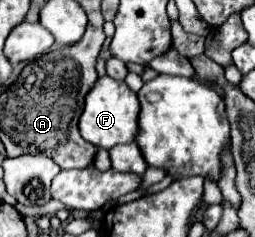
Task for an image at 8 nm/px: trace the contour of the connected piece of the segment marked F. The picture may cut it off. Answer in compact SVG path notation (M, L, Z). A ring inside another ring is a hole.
M101 76L91 92L85 96L85 106L79 116L79 132L83 140L91 142L97 148L111 148L115 144L133 142L137 132L137 114L139 114L139 100L133 90L123 80L113 80L111 76Z

